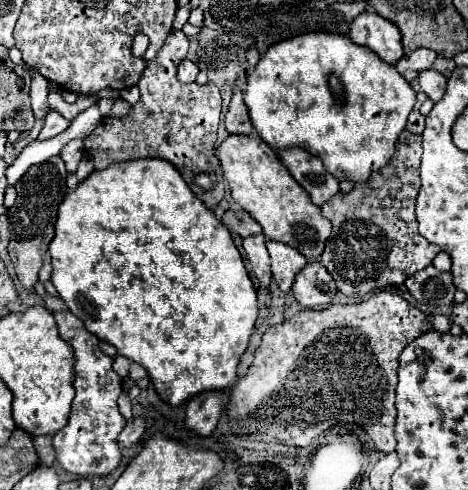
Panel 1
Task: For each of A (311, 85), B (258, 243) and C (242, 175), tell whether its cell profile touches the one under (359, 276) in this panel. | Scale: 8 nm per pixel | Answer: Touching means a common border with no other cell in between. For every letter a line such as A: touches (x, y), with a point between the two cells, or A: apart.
A: touches (386, 163)
B: apart
C: touches (330, 233)

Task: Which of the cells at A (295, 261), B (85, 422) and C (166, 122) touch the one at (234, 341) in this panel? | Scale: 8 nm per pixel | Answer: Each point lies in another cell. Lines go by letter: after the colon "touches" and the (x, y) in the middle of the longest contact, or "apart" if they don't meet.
A: apart
B: touches (83, 324)
C: touches (174, 168)

